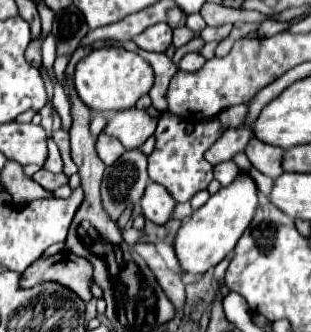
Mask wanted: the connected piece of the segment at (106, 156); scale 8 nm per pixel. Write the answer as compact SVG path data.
M100 132L98 142L96 142L96 152L98 152L100 160L108 166L108 164L116 162L122 156L124 148L122 148L122 144L118 144L118 140L114 140L112 136L106 136L104 132Z

